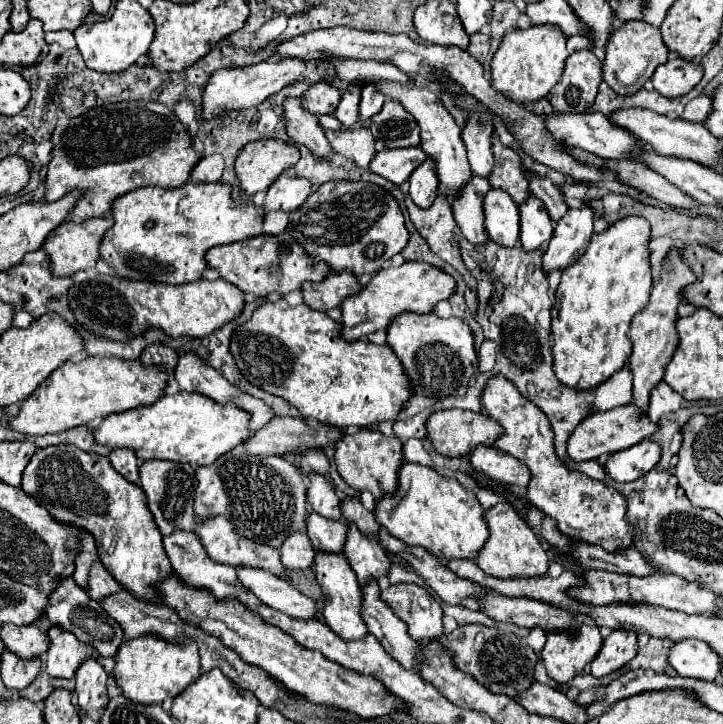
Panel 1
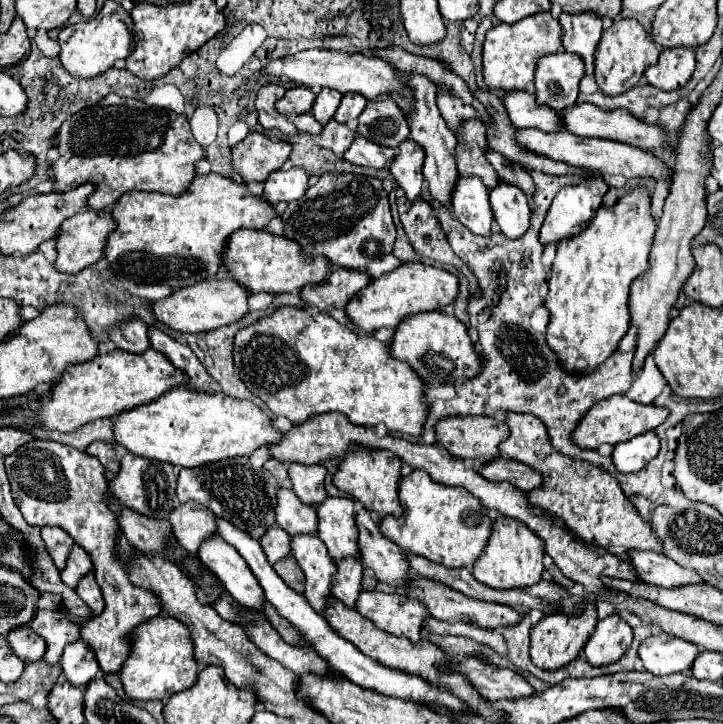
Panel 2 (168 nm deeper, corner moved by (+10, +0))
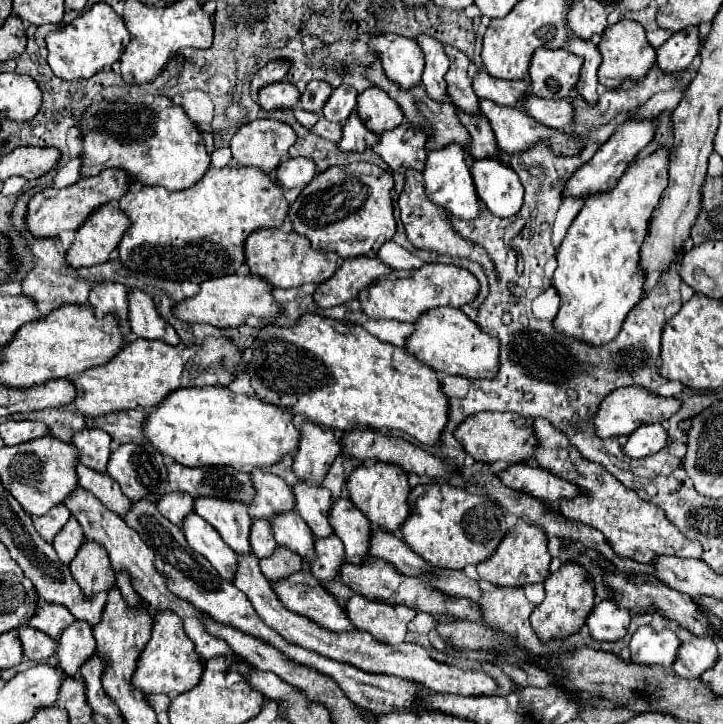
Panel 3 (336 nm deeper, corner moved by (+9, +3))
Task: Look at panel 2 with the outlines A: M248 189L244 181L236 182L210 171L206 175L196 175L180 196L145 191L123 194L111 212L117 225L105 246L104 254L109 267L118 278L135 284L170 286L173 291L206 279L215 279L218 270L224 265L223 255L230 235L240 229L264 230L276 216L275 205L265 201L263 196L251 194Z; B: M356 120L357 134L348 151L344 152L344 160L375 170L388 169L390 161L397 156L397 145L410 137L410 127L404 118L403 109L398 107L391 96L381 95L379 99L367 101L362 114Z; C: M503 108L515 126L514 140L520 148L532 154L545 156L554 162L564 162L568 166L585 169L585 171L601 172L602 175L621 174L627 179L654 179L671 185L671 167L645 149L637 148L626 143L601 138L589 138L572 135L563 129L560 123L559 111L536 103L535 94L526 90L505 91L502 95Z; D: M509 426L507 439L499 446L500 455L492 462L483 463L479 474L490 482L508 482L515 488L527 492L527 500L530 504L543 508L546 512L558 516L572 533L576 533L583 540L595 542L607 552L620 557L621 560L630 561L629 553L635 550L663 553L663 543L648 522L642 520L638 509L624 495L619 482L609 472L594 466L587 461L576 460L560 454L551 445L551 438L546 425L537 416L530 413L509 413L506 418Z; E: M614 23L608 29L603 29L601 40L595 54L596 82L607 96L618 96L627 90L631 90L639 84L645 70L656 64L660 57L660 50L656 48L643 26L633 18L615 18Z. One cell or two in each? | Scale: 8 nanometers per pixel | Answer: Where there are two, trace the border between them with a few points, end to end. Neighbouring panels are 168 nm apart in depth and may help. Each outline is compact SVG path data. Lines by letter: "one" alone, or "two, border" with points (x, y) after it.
A: one
B: two, border (357, 133), (381, 145), (396, 149)
C: two, border (516, 128), (538, 127), (544, 131), (562, 130)
D: two, border (502, 456), (504, 455), (525, 463), (540, 473), (542, 484), (527, 493)
E: one

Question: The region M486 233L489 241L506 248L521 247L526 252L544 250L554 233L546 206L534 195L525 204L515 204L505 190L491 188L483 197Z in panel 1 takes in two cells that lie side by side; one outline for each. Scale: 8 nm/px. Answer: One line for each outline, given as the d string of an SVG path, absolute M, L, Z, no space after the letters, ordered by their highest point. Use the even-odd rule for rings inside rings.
M491 188L483 197L486 233L489 241L506 248L521 245L519 205L505 190Z
M534 195L519 205L520 247L526 252L544 250L554 233L546 206Z

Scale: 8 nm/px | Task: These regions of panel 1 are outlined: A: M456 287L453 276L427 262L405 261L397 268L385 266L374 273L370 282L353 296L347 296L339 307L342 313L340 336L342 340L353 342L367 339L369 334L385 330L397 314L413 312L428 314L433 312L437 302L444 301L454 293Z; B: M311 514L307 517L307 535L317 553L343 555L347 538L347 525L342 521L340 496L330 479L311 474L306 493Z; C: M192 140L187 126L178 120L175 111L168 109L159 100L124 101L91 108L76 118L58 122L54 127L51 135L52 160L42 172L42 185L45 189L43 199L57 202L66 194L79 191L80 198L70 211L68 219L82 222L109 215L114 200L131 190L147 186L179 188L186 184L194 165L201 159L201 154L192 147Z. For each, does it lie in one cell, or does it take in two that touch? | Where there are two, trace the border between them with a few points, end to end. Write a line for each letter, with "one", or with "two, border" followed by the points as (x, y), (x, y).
A: one
B: two, border (311, 511), (315, 511), (329, 519), (341, 520)
C: one

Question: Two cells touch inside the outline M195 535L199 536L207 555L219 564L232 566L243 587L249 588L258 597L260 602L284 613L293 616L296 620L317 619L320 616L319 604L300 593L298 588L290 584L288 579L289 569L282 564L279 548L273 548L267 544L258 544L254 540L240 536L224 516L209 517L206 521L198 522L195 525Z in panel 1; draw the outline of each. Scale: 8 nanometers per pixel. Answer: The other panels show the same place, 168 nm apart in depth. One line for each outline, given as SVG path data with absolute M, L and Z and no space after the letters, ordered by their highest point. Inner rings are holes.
M224 516L209 517L206 521L195 525L195 535L199 536L207 555L219 564L226 564L232 568L257 568L266 570L278 578L288 578L289 569L282 564L279 548L273 548L267 544L258 544L254 540L240 536Z
M242 567L235 570L243 587L249 588L269 608L293 616L296 620L314 620L320 616L319 604L305 593L300 593L288 578L278 578L257 568Z

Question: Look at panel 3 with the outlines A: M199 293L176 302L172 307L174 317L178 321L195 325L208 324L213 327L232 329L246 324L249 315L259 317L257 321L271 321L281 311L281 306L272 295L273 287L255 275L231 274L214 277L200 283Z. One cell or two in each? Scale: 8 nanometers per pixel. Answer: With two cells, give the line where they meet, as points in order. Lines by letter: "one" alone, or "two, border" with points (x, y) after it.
A: one

